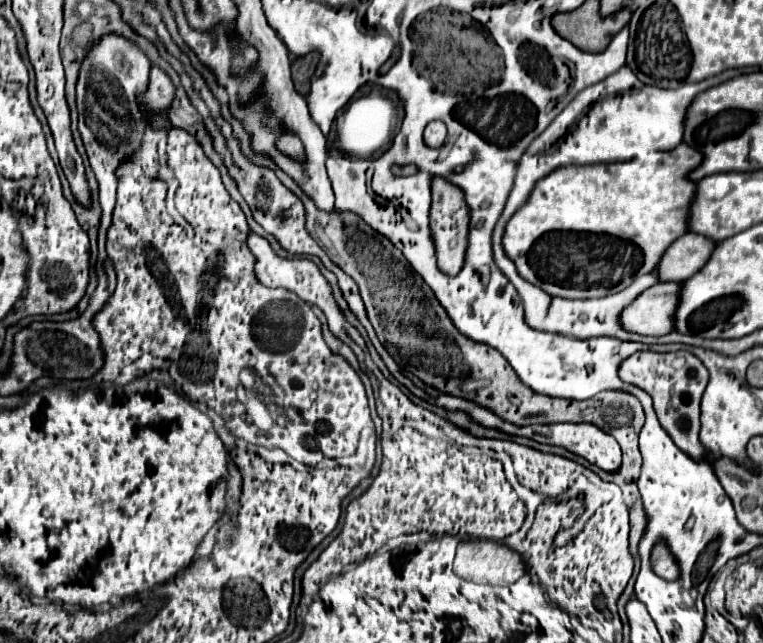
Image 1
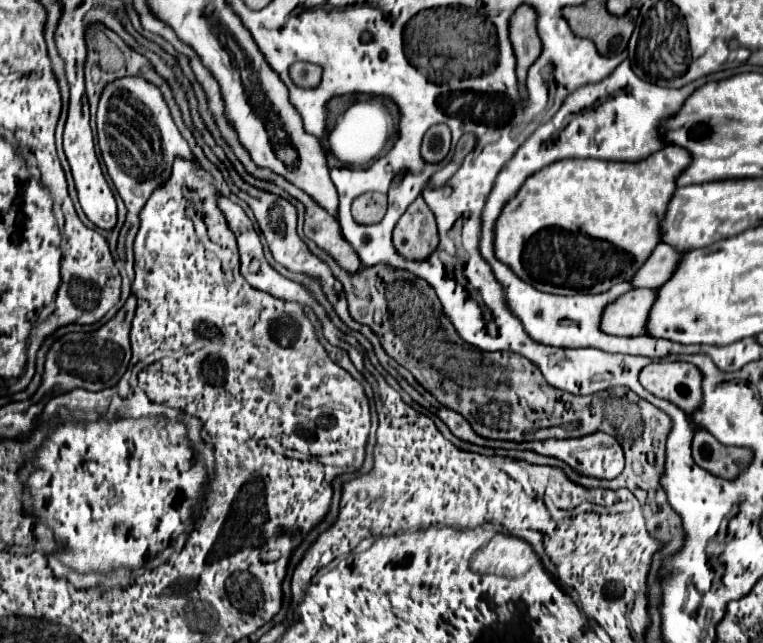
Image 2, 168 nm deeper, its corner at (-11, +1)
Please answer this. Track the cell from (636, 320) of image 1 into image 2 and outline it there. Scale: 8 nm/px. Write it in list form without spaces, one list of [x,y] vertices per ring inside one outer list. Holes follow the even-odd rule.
[[[632,289],[620,299],[610,303],[602,317],[602,331],[608,335],[636,337],[644,335],[644,321],[648,321],[648,309],[656,299],[656,289]]]

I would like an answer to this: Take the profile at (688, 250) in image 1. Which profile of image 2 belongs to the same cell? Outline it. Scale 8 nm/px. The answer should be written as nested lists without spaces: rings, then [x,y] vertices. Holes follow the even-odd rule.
[[[660,243],[642,265],[642,269],[634,275],[632,285],[658,289],[660,285],[664,285],[664,281],[668,281],[668,277],[672,277],[672,269],[676,269],[676,261],[680,261],[680,257],[684,257],[684,253],[672,249],[672,245]]]

